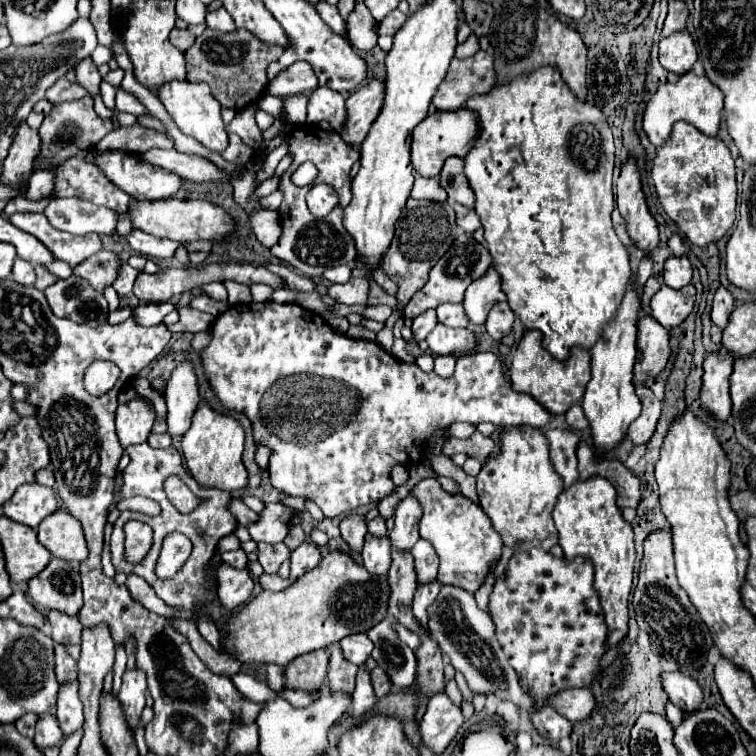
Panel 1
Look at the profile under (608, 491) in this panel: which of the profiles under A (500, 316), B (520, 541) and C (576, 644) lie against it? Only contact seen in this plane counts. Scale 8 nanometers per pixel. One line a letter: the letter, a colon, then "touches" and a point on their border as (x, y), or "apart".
A: apart
B: touches (552, 516)
C: touches (596, 593)

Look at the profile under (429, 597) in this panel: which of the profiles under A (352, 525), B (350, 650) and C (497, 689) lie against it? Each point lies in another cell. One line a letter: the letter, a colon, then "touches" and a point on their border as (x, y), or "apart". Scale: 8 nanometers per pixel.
A: apart
B: apart
C: touches (429, 605)

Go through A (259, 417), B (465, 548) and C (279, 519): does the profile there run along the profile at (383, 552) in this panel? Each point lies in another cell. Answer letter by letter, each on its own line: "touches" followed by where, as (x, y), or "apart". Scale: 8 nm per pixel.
A: apart
B: apart
C: apart

